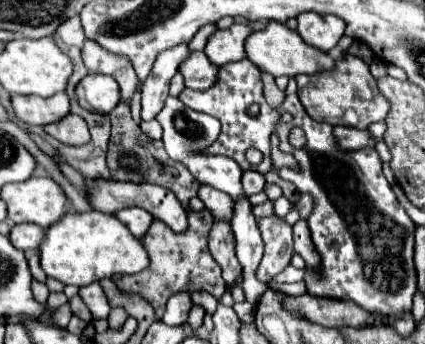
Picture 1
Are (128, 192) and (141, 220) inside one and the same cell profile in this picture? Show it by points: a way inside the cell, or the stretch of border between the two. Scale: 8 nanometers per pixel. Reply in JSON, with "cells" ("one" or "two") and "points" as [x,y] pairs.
{"cells":"two","points":[[116,214],[122,209],[141,207],[148,211],[148,213],[151,213],[155,219]]}

